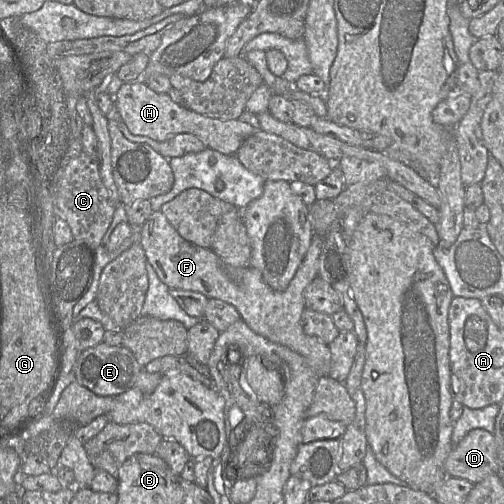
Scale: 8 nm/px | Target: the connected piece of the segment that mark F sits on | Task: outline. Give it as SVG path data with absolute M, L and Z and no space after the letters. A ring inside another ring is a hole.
M160 211L152 212L141 226L140 244L147 261L170 289L195 291L209 299L220 299L231 304L254 332L301 355L319 377L328 376L331 366L329 346L306 334L301 325L301 316L306 308L305 289L318 276L321 237L313 233L310 247L295 276L287 289L281 292L270 288L256 267L233 268L223 263L211 248L185 240Z

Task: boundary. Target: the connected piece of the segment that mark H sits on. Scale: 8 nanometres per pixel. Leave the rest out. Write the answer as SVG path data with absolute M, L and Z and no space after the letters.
M124 82L114 95L114 104L134 135L164 142L178 134L193 134L208 148L235 155L242 143L258 129L238 119L220 120L194 112L176 103L168 93L157 93L143 82Z

